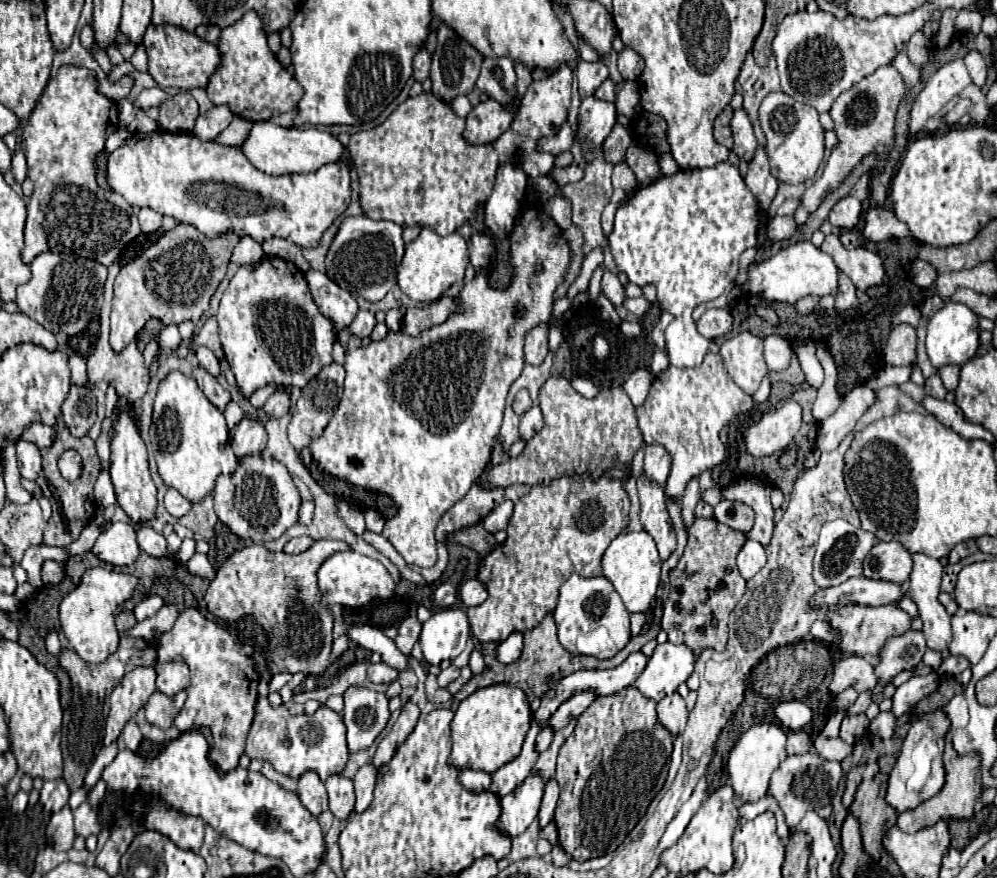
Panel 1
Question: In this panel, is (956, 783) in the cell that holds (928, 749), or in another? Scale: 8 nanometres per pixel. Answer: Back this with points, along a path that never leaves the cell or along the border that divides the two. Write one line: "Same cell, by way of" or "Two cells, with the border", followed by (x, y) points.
Two cells, with the border (898, 813), (918, 808), (919, 804), (925, 802), (926, 799), (931, 799), (935, 794), (942, 791), (946, 780), (944, 745), (948, 737)

